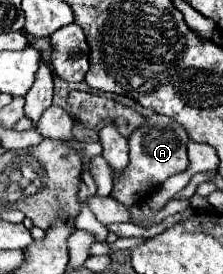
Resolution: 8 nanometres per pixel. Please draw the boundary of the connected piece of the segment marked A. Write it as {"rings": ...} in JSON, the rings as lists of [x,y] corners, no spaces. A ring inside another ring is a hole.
{"rings":[[[153,115],[147,119],[147,125],[139,127],[129,137],[129,165],[121,179],[113,185],[111,197],[123,205],[133,205],[145,199],[151,191],[155,191],[165,179],[175,173],[187,169],[187,141],[189,135],[185,129],[165,115]]]}

